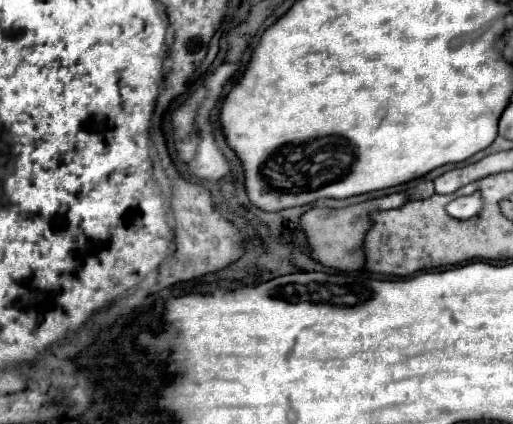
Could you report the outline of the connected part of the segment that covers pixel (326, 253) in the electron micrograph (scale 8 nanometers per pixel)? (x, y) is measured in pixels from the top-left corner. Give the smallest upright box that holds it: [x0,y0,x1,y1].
[300,192,408,272]

